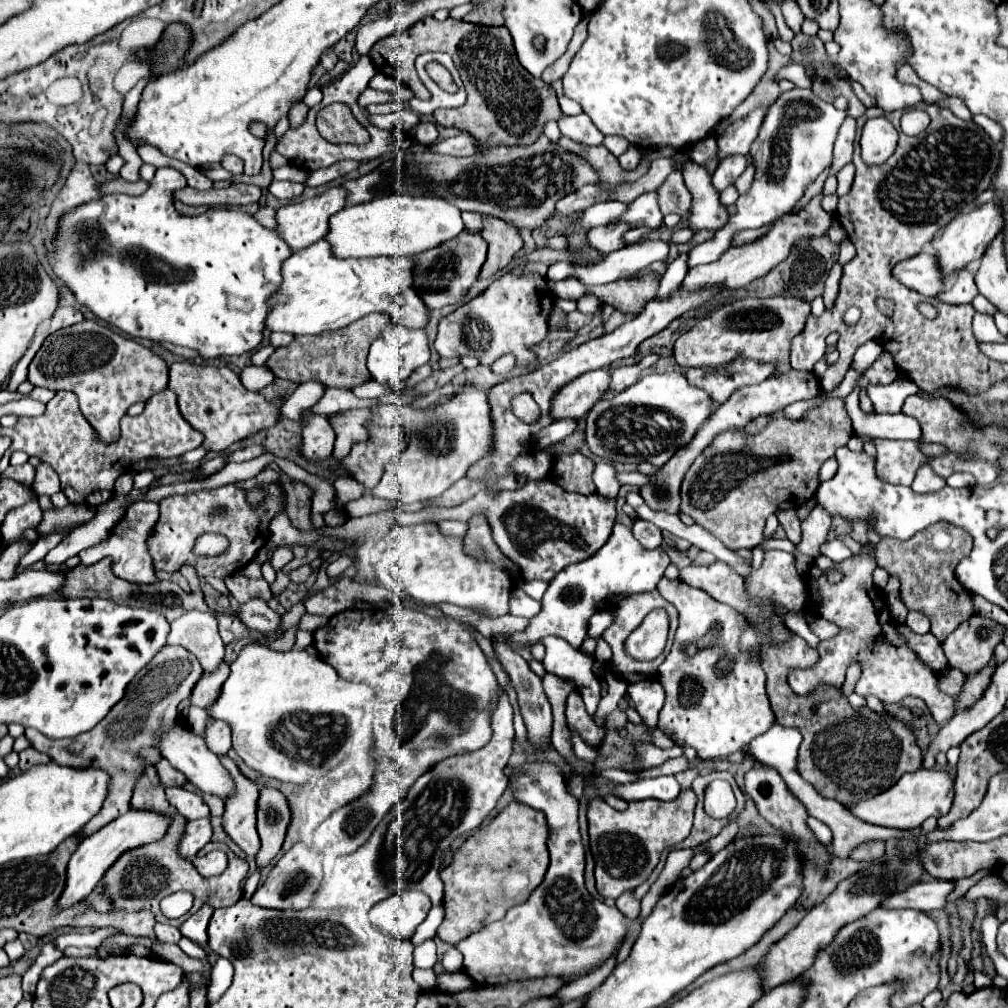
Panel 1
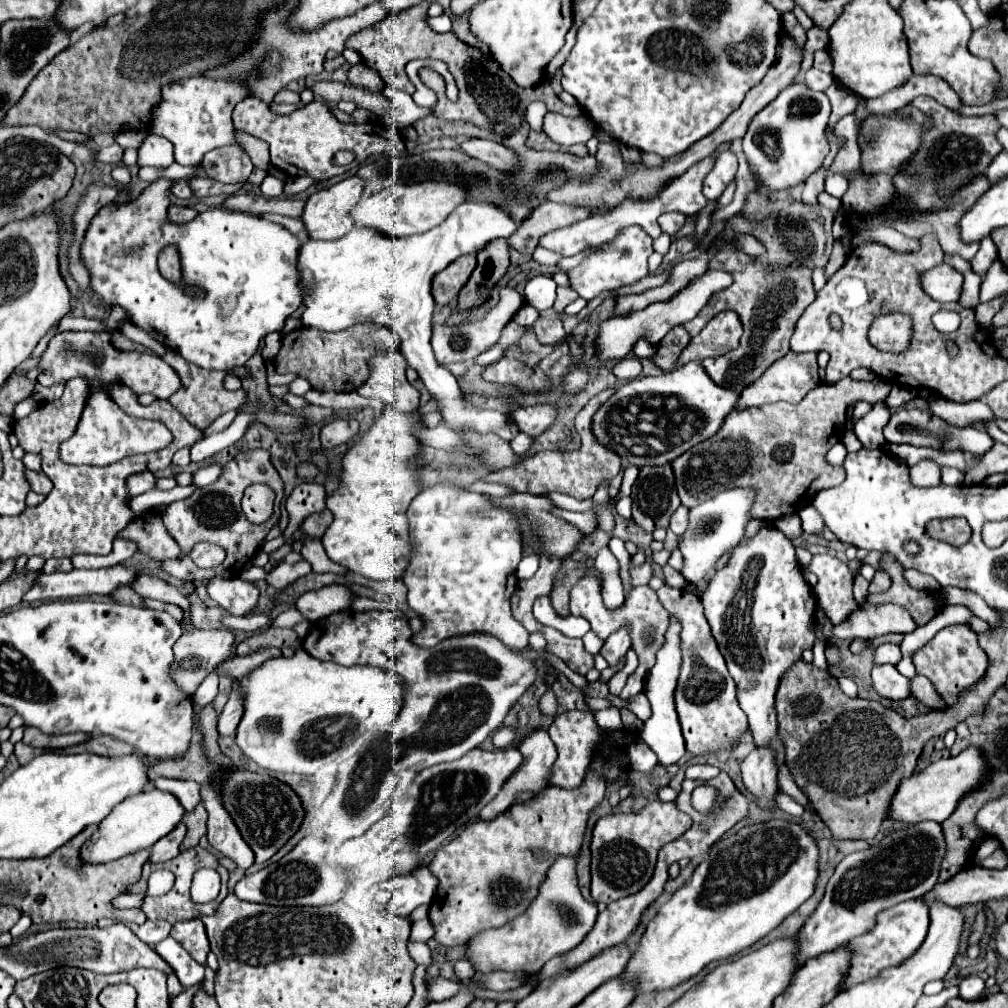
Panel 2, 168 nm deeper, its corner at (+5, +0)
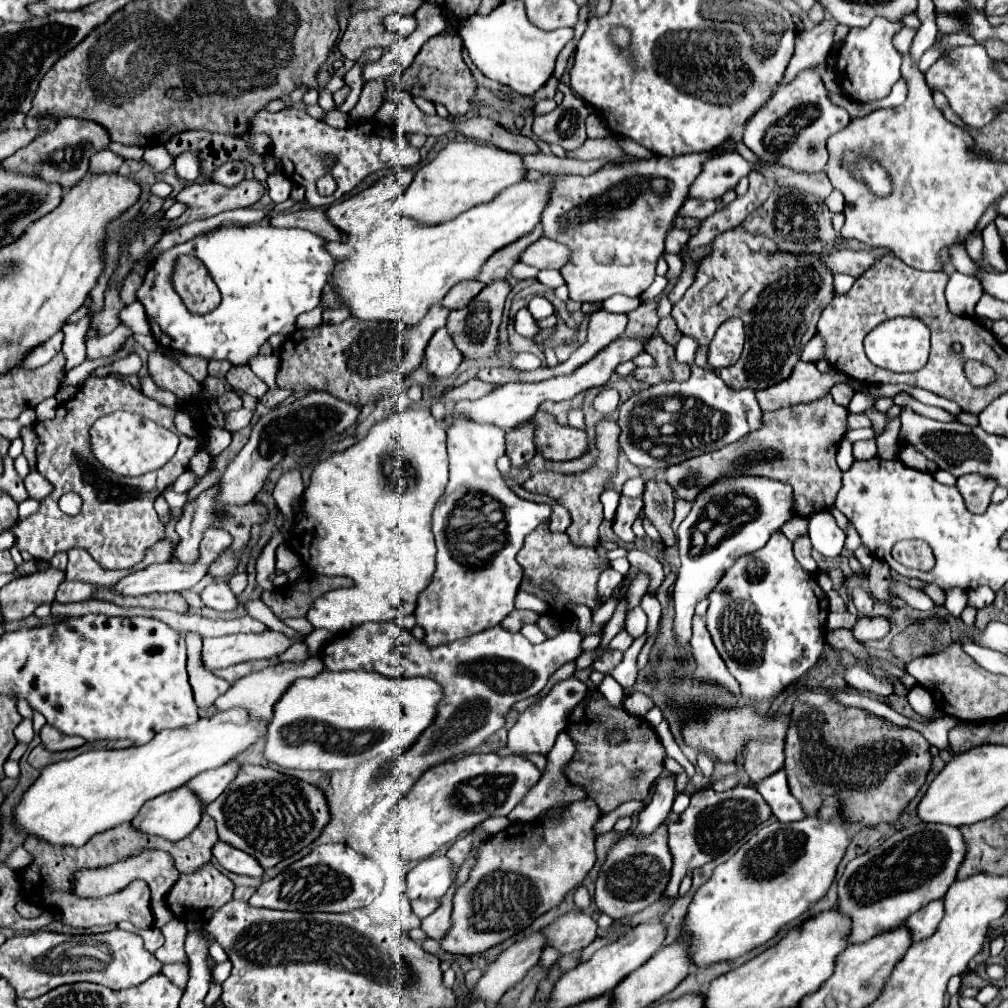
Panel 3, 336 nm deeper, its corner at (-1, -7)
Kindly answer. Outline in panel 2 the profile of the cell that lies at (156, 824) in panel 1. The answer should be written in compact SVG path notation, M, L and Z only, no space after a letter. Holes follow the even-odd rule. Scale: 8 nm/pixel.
M146 789L136 797L128 797L120 805L116 805L104 821L100 821L96 833L88 841L84 841L80 849L80 861L90 865L104 865L108 861L116 861L116 857L126 857L128 853L136 853L140 849L152 849L152 845L168 835L184 817L182 805L174 795L164 793L160 789Z

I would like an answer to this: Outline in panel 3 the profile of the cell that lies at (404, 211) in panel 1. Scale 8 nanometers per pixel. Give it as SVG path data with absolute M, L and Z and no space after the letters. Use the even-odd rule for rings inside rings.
M450 142L438 156L424 164L410 188L398 200L402 212L410 218L422 220L426 224L440 224L452 220L460 212L490 202L504 188L518 184L526 178L526 166L520 154L510 154L500 148L476 144L476 142Z

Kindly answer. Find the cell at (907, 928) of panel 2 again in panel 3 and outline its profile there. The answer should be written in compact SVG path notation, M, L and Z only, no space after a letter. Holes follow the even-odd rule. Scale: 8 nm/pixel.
M934 900L930 904L926 904L926 908L920 908L918 912L914 912L906 924L908 928L912 930L912 940L918 942L918 940L924 940L928 936L934 934L938 922L942 920L944 916L944 904L942 900Z

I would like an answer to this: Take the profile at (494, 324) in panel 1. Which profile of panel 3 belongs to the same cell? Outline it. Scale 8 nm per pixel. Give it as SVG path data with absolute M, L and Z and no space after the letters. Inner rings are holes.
M440 328L428 344L428 356L426 356L426 368L432 376L452 376L462 362L462 354L454 346L450 334L446 328Z

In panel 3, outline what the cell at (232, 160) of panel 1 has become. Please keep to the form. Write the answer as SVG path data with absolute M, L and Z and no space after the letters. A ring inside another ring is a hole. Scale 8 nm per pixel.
M226 162L212 174L212 182L224 184L224 186L236 186L242 180L244 180L244 164L242 162Z

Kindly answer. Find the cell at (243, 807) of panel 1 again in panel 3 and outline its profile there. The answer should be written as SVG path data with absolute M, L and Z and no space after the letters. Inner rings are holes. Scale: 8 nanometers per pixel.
M218 842L214 846L214 858L230 872L234 874L244 874L244 876L252 876L252 878L262 878L264 870L260 868L258 860L254 860L254 856L232 848L230 844Z

